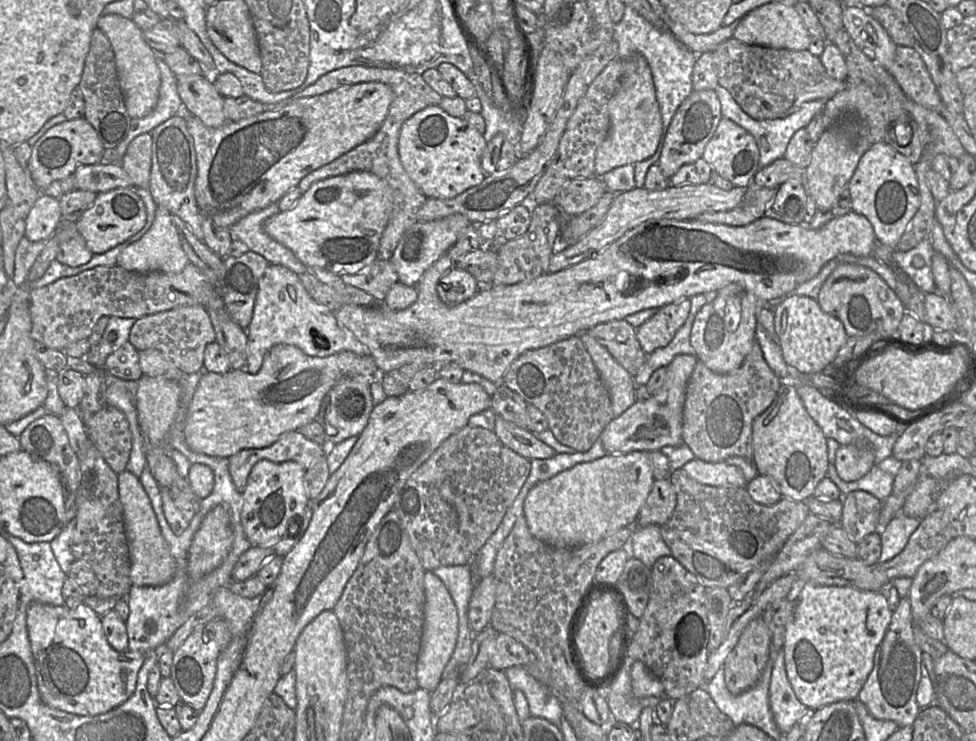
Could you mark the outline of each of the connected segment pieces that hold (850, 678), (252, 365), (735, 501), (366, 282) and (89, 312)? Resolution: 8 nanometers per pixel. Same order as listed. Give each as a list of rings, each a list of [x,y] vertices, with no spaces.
[[[805,582],[791,590],[787,598],[794,601],[794,611],[786,624],[783,651],[787,676],[797,698],[813,710],[838,701],[857,700],[873,669],[876,649],[891,622],[893,612],[889,608],[887,594],[884,591]]]
[[[270,264],[265,270],[246,332],[248,342],[245,370],[250,374],[260,370],[264,356],[277,344],[293,345],[308,356],[324,357],[342,351],[368,354],[367,347],[337,321],[334,312],[308,294],[299,276],[281,265]]]
[[[683,468],[671,473],[668,479],[676,491],[677,504],[670,520],[660,528],[662,538],[672,556],[705,588],[728,588],[761,563],[771,561],[810,514],[805,501],[782,497],[774,505],[762,505],[752,499],[746,488],[704,485],[692,479]]]
[[[375,260],[366,270],[341,277],[341,281],[359,288],[372,295],[378,303],[382,303],[390,288],[398,282],[398,275],[390,260]]]
[[[191,262],[178,274],[163,272],[139,273],[119,266],[97,266],[77,275],[64,277],[30,291],[31,335],[35,341],[50,348],[63,350],[68,345],[87,339],[102,316],[141,318],[143,316],[174,309],[180,306],[201,305],[207,307],[210,289],[215,289],[205,274]]]

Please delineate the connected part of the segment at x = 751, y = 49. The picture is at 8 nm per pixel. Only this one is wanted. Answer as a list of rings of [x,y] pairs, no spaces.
[[[730,38],[712,50],[717,66],[718,84],[729,91],[741,109],[756,120],[784,118],[795,112],[803,103],[812,100],[828,100],[847,87],[846,80],[830,77],[819,57],[808,50],[795,51],[748,45]]]

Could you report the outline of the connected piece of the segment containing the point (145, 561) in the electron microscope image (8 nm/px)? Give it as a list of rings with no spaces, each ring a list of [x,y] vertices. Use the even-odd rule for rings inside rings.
[[[125,470],[118,474],[118,491],[123,507],[125,533],[130,554],[130,579],[137,586],[161,586],[175,575],[176,562],[162,535],[151,500],[139,478]]]

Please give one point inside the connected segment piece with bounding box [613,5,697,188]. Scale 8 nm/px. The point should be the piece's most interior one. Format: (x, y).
(671, 62)

